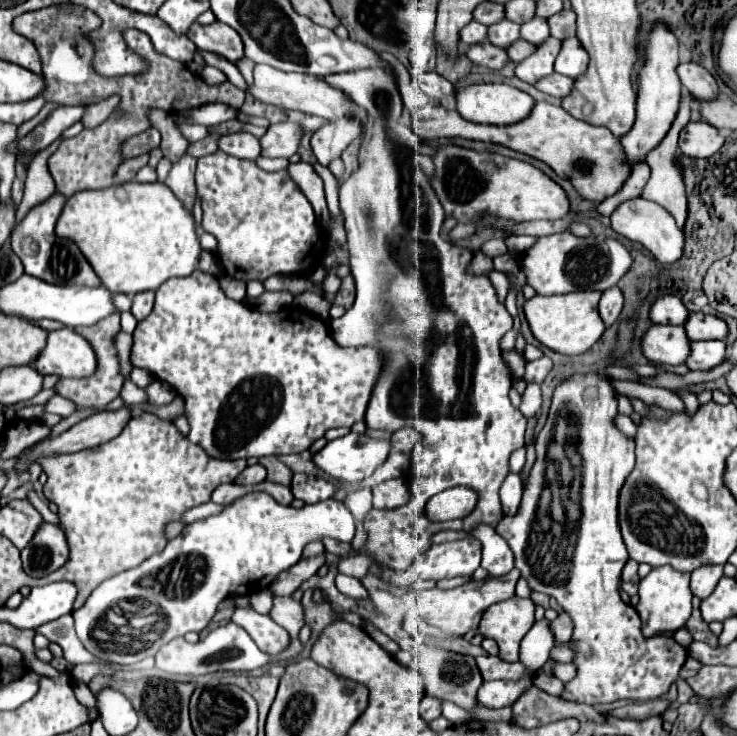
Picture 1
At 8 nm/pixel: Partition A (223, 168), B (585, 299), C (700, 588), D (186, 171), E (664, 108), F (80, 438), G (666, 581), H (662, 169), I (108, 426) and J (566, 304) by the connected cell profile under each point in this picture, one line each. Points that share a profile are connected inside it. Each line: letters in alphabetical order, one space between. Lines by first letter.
A
B J
C
D
E
F I
G
H

